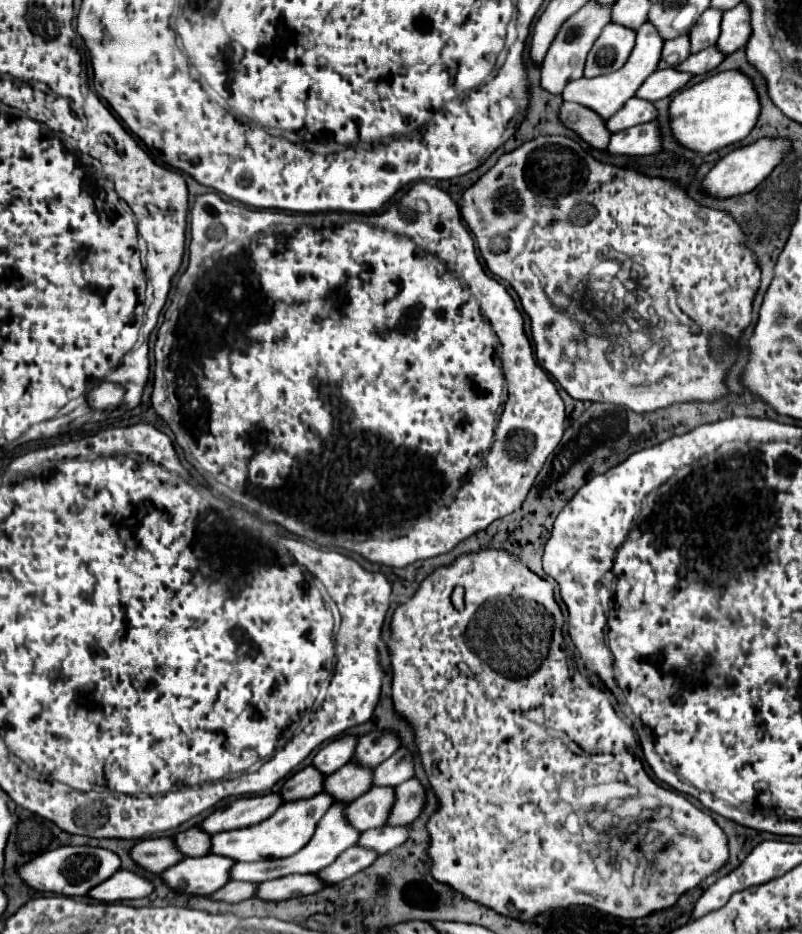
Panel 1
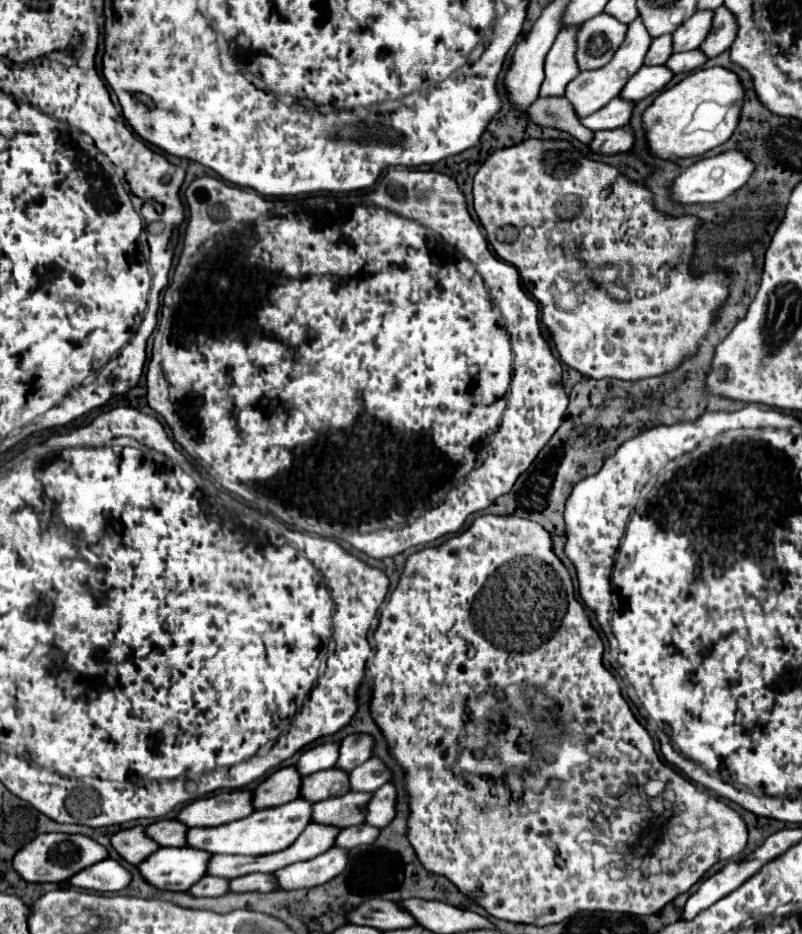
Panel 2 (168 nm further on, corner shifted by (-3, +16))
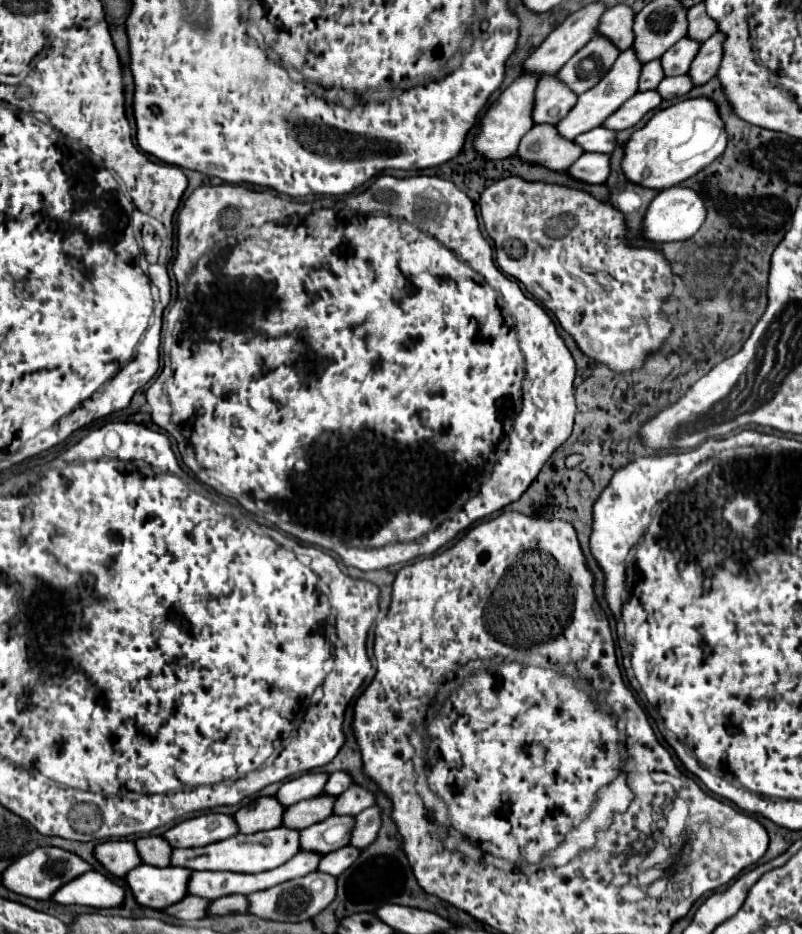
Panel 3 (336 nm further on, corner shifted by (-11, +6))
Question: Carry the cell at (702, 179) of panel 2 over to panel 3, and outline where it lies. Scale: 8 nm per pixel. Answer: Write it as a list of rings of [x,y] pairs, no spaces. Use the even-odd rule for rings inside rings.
[[[672,186],[668,190],[658,192],[656,198],[650,202],[650,206],[644,214],[644,220],[642,220],[642,238],[648,242],[654,242],[654,244],[688,240],[702,226],[704,218],[706,218],[706,210],[704,210],[702,196],[690,188]]]

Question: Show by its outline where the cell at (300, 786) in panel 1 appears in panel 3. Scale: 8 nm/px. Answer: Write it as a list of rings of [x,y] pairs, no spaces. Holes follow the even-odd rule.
[[[260,796],[254,802],[242,806],[234,818],[240,834],[254,834],[256,830],[272,830],[282,824],[284,806],[270,796]]]

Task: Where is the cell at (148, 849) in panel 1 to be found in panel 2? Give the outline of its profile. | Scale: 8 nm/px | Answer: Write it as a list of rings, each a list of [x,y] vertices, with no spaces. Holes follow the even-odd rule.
[[[144,826],[120,830],[112,836],[112,846],[130,864],[142,864],[152,852],[160,848],[160,844],[152,844],[152,840],[144,836]]]

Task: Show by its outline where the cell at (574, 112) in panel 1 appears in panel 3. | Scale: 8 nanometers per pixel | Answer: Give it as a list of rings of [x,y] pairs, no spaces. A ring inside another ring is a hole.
[[[544,124],[534,126],[530,132],[526,132],[518,148],[518,158],[522,162],[536,164],[552,172],[566,170],[574,160],[580,158],[580,154],[580,146],[560,138],[554,126]]]

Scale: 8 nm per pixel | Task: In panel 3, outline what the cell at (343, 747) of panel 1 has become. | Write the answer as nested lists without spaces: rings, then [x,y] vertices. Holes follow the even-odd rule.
[[[308,772],[308,774],[302,774],[294,780],[288,780],[280,786],[278,794],[276,794],[276,800],[288,808],[300,800],[308,800],[312,796],[318,796],[324,788],[328,780],[328,774],[320,774],[320,772]]]

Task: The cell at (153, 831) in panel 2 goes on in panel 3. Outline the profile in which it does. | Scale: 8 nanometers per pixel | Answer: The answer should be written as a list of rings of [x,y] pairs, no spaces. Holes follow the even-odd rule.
[[[148,836],[148,838],[138,838],[136,842],[136,850],[140,854],[142,864],[148,866],[170,866],[170,854],[172,848],[164,838],[156,838],[156,836]]]

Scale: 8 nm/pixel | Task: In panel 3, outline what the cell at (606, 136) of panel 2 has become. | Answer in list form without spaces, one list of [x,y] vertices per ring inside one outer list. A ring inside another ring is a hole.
[[[582,154],[566,174],[584,184],[602,184],[610,174],[608,154]]]

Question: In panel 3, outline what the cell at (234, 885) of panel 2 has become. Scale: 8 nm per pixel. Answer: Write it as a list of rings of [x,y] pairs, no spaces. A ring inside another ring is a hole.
[[[234,894],[234,896],[224,896],[218,900],[212,900],[208,906],[208,916],[226,916],[226,914],[246,914],[248,902],[246,896]]]

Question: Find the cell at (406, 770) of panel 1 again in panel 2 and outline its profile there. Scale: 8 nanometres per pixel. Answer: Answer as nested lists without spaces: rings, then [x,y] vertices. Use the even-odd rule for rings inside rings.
[[[374,756],[350,772],[350,788],[360,792],[374,792],[390,778],[392,778],[392,770],[380,758]]]

